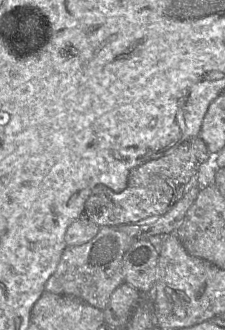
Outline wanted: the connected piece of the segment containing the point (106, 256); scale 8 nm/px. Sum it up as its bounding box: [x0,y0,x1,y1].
[44,226,134,311]

